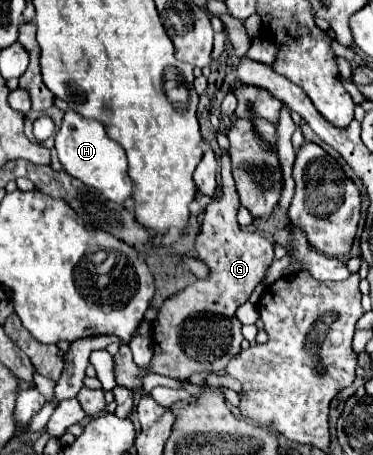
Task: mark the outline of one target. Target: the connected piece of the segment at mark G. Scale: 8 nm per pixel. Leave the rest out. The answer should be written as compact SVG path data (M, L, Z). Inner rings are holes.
M221 149L221 191L209 203L201 233L195 239L197 259L209 267L205 279L197 279L183 291L167 297L153 323L153 357L149 367L139 367L133 361L129 345L121 345L115 355L115 379L117 385L131 389L137 395L145 395L143 377L147 373L159 373L169 377L187 379L191 373L225 369L229 359L241 351L241 323L235 317L235 309L247 301L251 291L261 283L269 265L273 263L273 245L257 231L243 231L237 223L237 209L241 207L235 183L231 177L231 159L227 149Z

